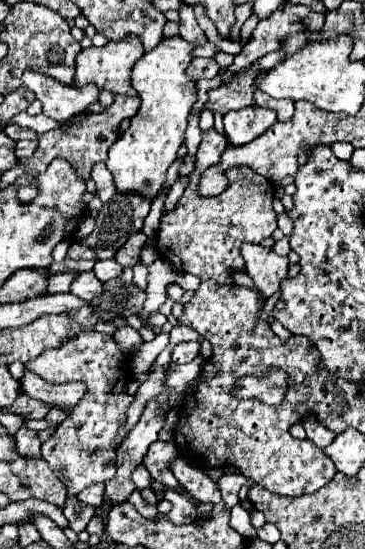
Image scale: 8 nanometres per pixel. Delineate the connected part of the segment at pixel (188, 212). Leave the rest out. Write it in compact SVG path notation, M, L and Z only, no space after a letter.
M213 128L203 132L195 170L191 172L191 184L185 188L175 210L163 214L161 228L157 232L157 248L161 256L175 266L175 270L195 274L201 280L215 280L219 284L231 284L227 276L229 268L243 268L243 258L239 254L243 242L259 244L277 228L277 214L273 212L275 186L271 180L263 178L247 166L233 167L225 172L230 181L229 188L219 196L209 198L199 194L201 174L207 166L217 164L217 154L221 154L219 148L227 146L227 138L217 134Z

